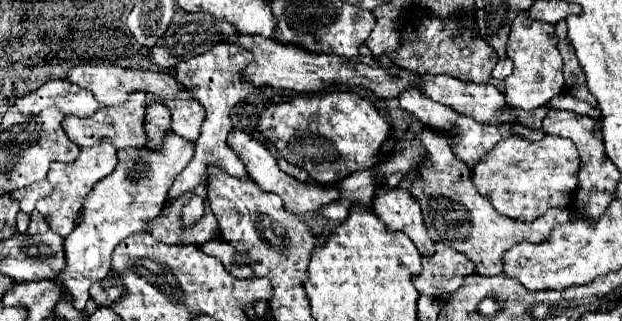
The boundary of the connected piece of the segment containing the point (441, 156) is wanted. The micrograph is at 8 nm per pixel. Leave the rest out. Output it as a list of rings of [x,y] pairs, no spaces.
[[[410,114],[408,132],[414,134],[414,142],[426,148],[426,164],[418,168],[410,192],[422,208],[428,234],[434,242],[450,244],[450,248],[462,252],[474,264],[476,274],[482,276],[502,274],[502,254],[506,250],[510,250],[514,244],[520,242],[544,242],[550,230],[554,228],[554,224],[562,224],[570,220],[570,212],[566,208],[550,208],[544,216],[532,222],[510,220],[494,212],[490,200],[486,200],[486,196],[482,196],[474,188],[470,180],[470,168],[454,156],[450,144],[440,132],[432,130],[430,126],[424,126],[414,114]]]

